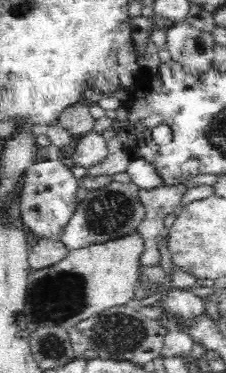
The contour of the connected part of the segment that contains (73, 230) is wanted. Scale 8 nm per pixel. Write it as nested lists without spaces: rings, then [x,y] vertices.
[[[113,180],[105,186],[90,190],[63,225],[58,239],[68,251],[74,251],[131,236],[146,216],[146,207],[139,199],[138,191],[132,184]]]

